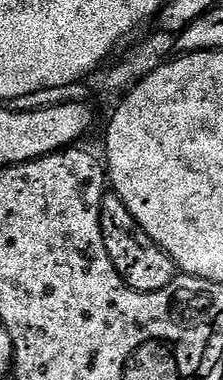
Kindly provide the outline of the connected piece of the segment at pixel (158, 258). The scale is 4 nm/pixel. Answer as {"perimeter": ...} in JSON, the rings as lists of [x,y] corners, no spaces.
{"perimeter":[[[105,192],[102,199],[102,211],[100,212],[100,222],[102,223],[102,239],[106,243],[106,255],[110,255],[110,263],[118,271],[118,275],[134,291],[139,293],[157,293],[174,280],[178,275],[175,263],[142,231],[138,219],[130,215],[126,203],[117,197],[115,193]]]}

